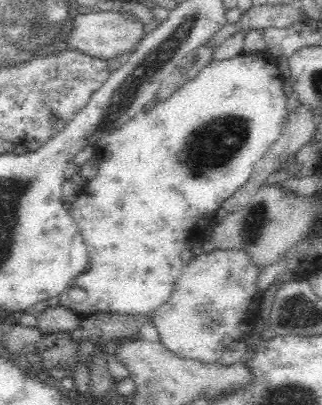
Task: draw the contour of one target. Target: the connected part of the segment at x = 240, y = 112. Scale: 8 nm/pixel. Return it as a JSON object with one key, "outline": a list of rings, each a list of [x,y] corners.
{"outline":[[[255,52],[247,55],[241,54],[225,60],[214,60],[169,96],[157,100],[153,106],[143,107],[129,120],[125,120],[116,125],[115,128],[105,131],[99,136],[95,144],[96,154],[100,160],[97,174],[88,179],[87,183],[76,191],[73,198],[68,200],[70,215],[74,218],[76,225],[81,228],[89,255],[87,270],[71,279],[68,288],[79,286],[86,291],[87,298],[79,305],[73,305],[67,298],[67,292],[63,290],[61,294],[58,294],[59,304],[90,315],[96,312],[110,312],[124,313],[127,316],[136,315],[137,313],[149,313],[152,316],[153,310],[163,305],[169,298],[173,290],[173,284],[181,276],[183,261],[180,255],[187,249],[183,242],[185,235],[188,235],[189,232],[193,234],[193,232],[205,228],[209,223],[205,218],[211,216],[215,210],[219,210],[223,202],[229,200],[234,192],[237,192],[249,180],[254,164],[270,151],[271,144],[281,136],[288,116],[289,100],[285,93],[285,78],[281,76],[275,60],[267,55]]]}

